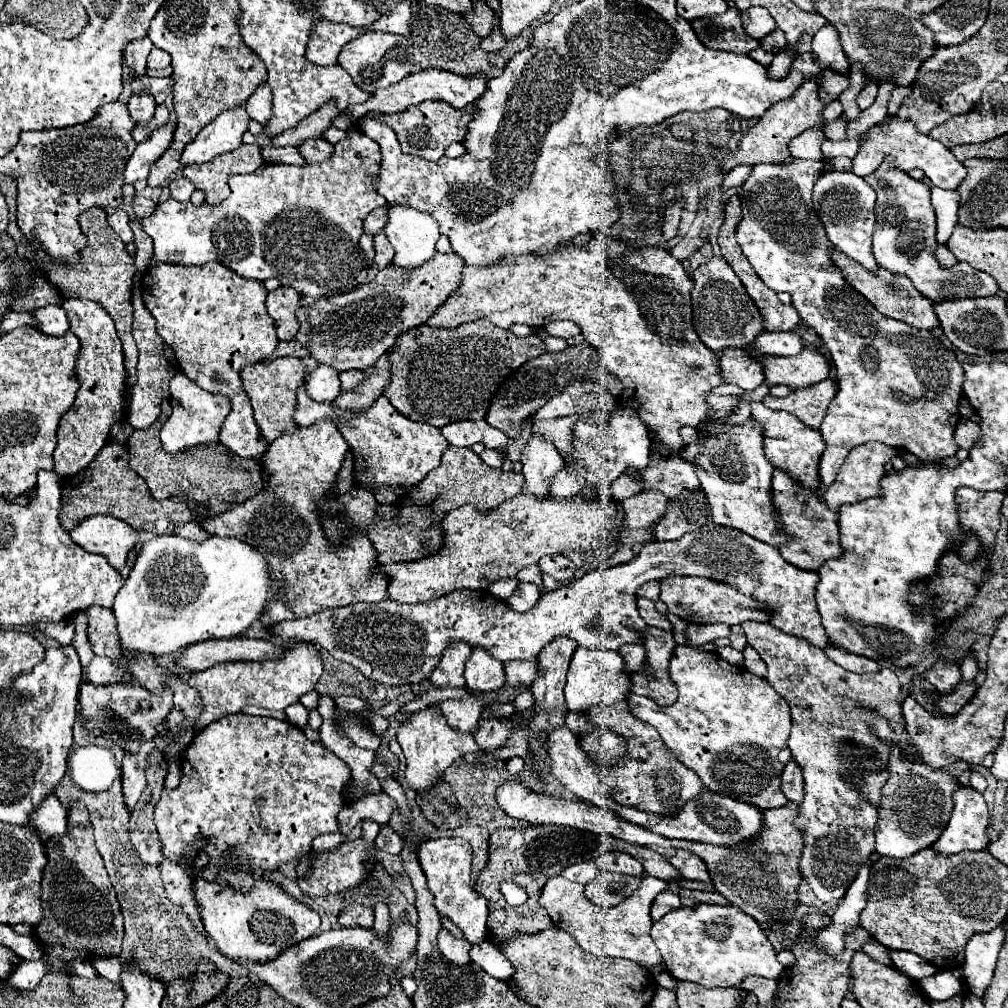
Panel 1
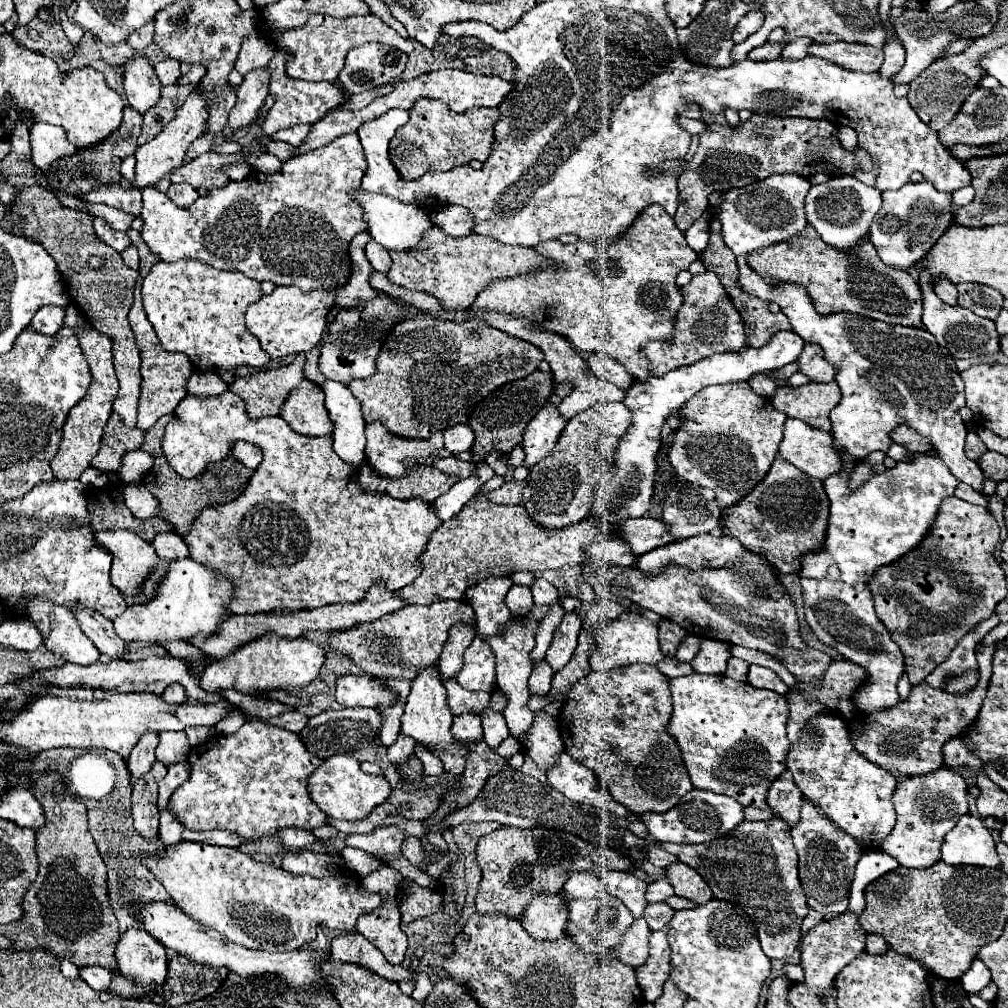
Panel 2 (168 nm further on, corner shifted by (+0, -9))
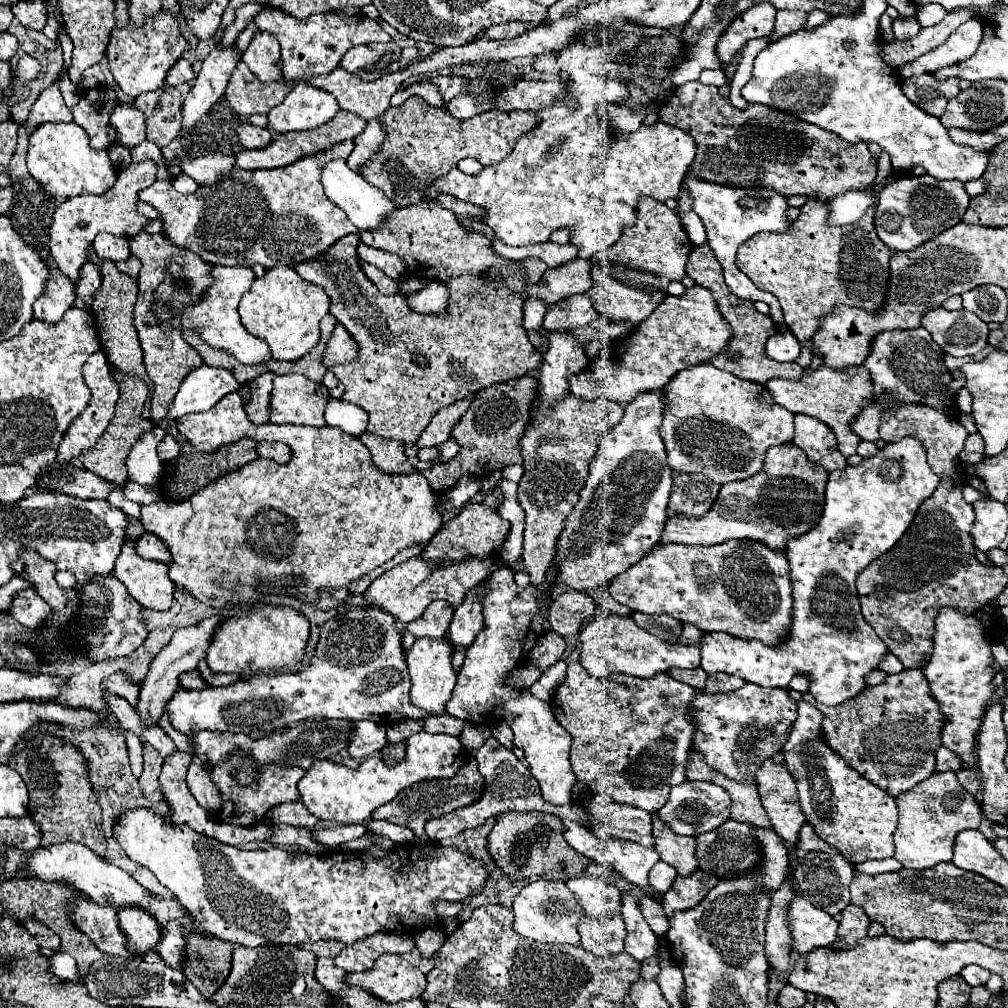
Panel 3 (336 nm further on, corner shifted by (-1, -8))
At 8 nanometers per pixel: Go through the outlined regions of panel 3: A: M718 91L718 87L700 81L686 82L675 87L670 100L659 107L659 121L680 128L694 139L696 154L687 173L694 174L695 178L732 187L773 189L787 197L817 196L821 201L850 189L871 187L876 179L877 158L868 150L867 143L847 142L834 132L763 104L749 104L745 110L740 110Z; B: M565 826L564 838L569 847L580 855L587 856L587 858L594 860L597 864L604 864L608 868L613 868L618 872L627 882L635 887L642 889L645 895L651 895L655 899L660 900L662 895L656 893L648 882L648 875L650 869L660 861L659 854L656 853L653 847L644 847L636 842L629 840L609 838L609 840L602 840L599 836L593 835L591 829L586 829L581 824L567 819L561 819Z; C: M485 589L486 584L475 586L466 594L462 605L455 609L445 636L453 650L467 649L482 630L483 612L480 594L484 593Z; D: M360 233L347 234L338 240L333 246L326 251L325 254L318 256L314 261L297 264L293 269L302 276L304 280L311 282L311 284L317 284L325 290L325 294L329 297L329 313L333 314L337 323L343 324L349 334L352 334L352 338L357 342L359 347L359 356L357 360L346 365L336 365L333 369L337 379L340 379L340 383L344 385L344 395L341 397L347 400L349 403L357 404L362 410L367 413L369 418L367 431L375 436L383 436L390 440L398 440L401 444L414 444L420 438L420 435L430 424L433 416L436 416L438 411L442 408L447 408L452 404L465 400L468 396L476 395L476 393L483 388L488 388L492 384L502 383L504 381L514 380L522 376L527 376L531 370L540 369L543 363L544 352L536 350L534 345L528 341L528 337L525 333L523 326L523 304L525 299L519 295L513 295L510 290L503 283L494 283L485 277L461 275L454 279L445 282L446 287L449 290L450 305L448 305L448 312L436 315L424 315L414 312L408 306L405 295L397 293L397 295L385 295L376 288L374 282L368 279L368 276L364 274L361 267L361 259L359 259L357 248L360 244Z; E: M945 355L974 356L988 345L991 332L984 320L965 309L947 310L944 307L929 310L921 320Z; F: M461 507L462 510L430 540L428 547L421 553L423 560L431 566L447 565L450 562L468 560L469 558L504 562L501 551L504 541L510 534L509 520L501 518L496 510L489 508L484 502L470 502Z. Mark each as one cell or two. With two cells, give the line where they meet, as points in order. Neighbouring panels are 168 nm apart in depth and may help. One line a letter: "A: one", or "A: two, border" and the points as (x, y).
A: one
B: one
C: one
D: one
E: one
F: one

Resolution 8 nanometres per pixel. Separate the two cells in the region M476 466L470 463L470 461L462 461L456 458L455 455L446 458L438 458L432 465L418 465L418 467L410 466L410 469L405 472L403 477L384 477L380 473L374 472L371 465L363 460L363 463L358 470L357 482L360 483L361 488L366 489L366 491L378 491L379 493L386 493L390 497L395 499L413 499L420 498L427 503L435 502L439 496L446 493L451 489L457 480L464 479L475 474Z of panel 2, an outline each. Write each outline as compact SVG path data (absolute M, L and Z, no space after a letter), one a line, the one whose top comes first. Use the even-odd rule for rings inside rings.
M455 455L446 458L438 458L432 465L446 473L446 475L454 476L457 480L464 479L475 474L476 466L470 461L462 461Z
M363 460L358 470L357 482L366 491L386 493L395 499L420 498L432 504L435 499L451 489L457 478L446 475L433 465L410 466L403 477L384 477L374 472L371 465Z

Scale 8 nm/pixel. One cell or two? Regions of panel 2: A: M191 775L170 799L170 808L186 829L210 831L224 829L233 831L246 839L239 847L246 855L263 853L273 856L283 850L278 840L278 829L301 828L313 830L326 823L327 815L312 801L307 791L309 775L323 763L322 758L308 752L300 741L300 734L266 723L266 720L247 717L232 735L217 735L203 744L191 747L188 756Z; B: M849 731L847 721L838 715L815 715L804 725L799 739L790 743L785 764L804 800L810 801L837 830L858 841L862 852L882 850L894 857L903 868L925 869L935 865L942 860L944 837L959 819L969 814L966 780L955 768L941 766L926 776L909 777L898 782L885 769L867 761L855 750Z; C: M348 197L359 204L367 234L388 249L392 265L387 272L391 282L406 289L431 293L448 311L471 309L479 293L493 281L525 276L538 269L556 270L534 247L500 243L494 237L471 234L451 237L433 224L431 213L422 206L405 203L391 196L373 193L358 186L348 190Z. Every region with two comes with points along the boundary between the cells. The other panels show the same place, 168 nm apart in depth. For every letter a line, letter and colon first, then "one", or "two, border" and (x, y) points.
A: one
B: two, border (898, 782), (891, 797), (895, 812), (895, 824), (882, 841), (881, 849)
C: two, border (433, 224), (414, 245), (406, 249), (392, 249), (389, 251)

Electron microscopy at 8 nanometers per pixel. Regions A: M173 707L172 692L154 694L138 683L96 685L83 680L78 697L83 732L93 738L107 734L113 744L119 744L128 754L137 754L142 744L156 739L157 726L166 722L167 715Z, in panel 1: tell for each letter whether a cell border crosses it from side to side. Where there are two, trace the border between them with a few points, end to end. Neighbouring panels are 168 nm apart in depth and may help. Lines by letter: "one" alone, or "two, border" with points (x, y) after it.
A: one

